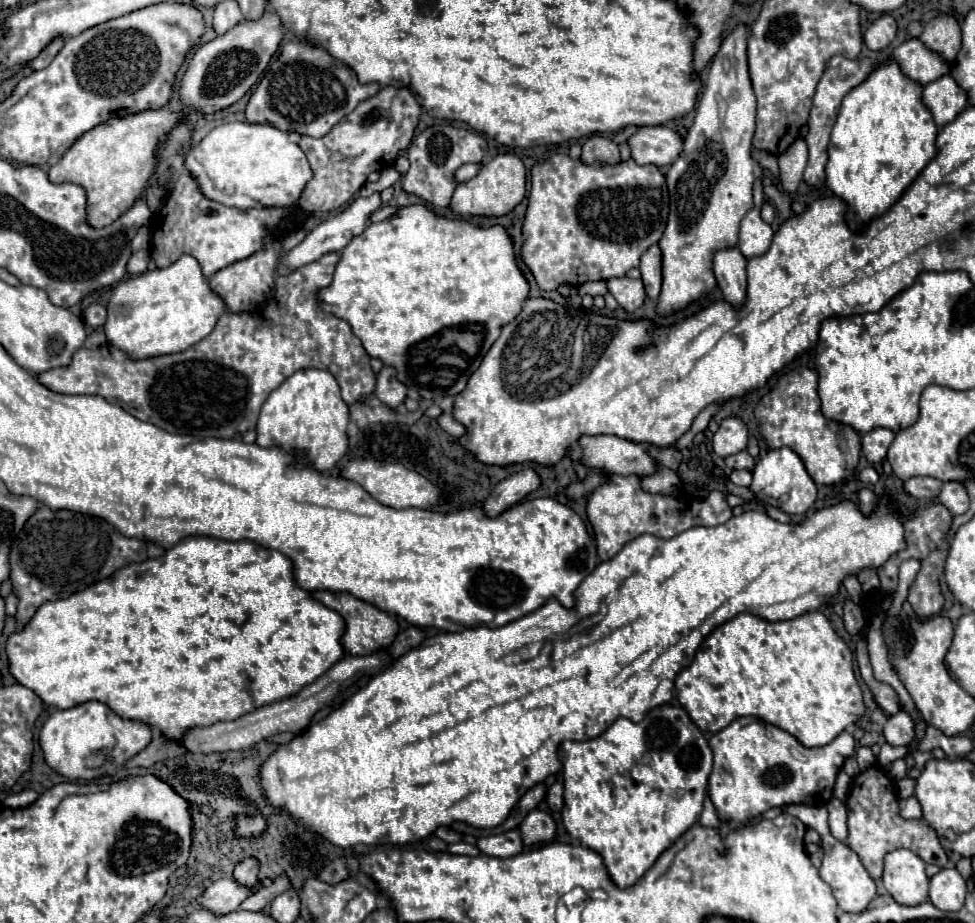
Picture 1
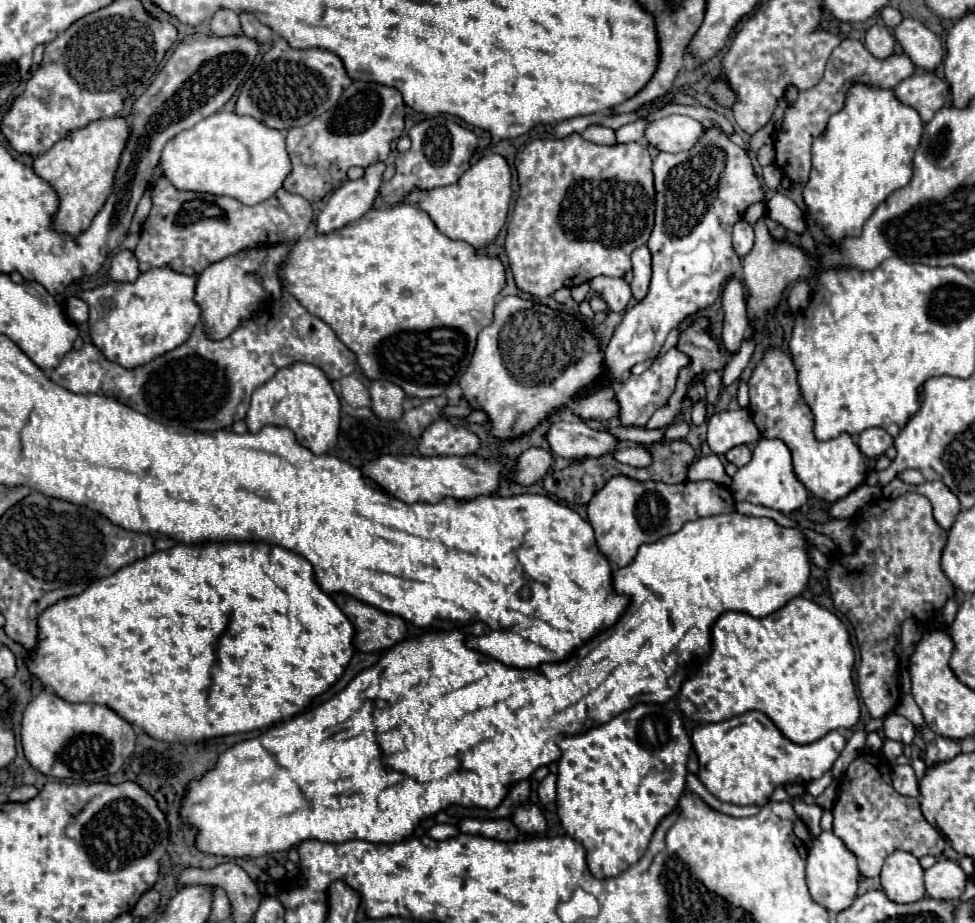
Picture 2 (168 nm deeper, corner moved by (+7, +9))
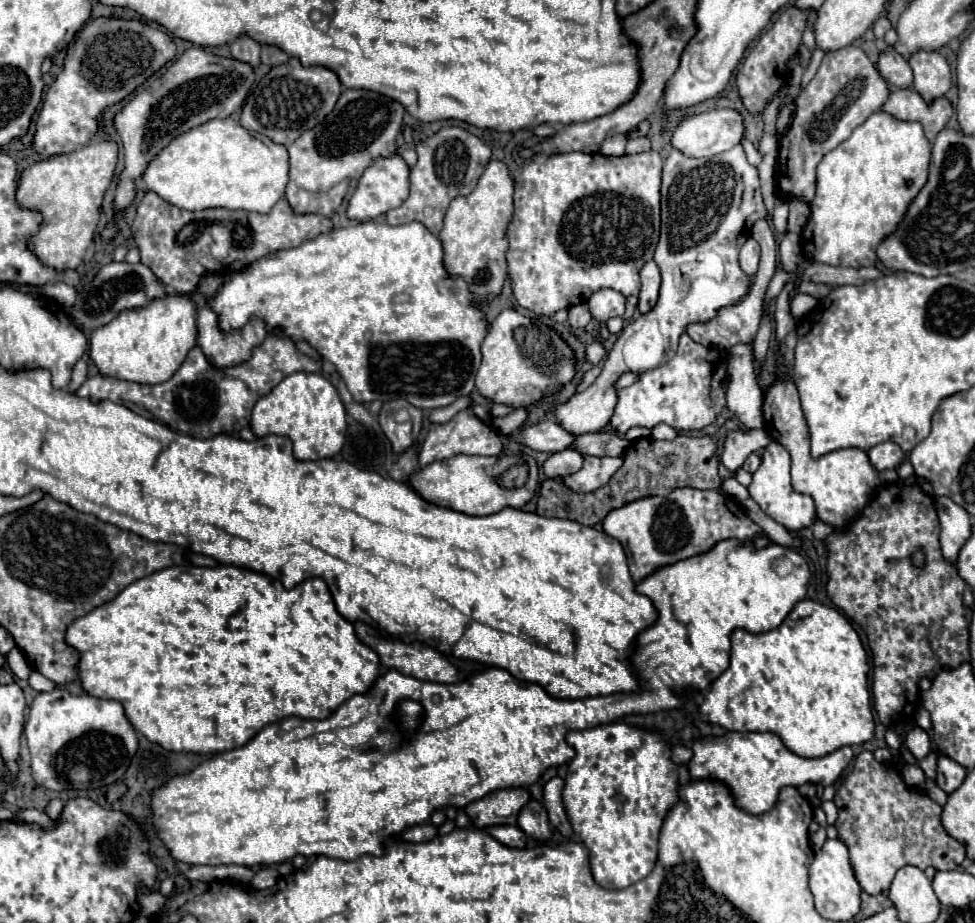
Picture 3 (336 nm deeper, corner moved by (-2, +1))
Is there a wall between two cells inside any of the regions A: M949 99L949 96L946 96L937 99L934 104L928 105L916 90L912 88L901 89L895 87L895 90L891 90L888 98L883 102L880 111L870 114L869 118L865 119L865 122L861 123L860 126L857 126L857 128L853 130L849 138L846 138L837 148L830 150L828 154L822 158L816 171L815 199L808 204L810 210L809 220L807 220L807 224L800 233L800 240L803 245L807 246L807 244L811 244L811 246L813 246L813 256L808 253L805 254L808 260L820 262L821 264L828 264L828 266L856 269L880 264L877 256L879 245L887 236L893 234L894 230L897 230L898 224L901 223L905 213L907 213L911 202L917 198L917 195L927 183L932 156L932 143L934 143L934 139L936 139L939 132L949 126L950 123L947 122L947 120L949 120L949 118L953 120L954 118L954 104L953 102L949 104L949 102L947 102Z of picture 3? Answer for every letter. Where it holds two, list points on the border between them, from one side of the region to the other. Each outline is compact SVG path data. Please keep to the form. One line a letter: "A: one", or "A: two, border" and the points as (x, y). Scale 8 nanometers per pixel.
A: two, border (879, 111), (889, 113), (897, 119), (916, 121), (922, 127), (926, 139), (931, 143)

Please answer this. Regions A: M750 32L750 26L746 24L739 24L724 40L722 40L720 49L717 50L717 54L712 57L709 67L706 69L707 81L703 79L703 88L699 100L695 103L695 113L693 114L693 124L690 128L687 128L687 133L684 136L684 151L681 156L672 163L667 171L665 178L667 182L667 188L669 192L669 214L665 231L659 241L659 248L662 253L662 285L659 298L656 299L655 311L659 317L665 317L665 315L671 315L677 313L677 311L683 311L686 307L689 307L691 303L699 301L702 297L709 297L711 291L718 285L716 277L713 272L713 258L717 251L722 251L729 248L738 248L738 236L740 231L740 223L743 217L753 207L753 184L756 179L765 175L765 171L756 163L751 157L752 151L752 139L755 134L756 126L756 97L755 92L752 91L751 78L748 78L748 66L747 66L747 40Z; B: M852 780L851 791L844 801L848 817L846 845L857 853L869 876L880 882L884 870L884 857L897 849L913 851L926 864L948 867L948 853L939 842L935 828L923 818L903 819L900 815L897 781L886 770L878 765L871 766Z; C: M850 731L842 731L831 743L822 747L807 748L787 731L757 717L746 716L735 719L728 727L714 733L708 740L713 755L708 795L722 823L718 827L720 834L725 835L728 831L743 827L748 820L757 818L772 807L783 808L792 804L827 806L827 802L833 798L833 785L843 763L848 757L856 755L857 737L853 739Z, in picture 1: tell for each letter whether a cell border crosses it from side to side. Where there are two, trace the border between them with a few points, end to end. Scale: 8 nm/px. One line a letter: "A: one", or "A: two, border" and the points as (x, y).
A: one
B: one
C: one

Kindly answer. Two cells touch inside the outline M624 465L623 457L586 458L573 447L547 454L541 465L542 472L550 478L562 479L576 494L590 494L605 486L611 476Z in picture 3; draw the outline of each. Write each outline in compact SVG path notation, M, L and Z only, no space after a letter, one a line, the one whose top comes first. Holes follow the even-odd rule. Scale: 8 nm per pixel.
M570 447L561 450L561 452L547 454L547 459L541 465L541 469L549 479L563 479L565 476L570 476L570 474L579 471L586 459L584 454L580 454L573 447Z
M623 457L587 458L579 471L565 476L562 482L569 490L576 491L576 494L590 494L605 486L622 465L624 465Z

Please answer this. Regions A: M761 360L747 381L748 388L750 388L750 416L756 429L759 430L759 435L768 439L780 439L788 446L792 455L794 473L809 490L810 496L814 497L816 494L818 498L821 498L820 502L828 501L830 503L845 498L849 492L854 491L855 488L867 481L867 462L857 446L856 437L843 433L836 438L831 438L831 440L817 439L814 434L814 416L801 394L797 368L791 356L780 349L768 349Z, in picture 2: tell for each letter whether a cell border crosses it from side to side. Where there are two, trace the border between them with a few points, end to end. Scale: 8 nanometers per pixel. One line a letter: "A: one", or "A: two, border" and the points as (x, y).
A: one

